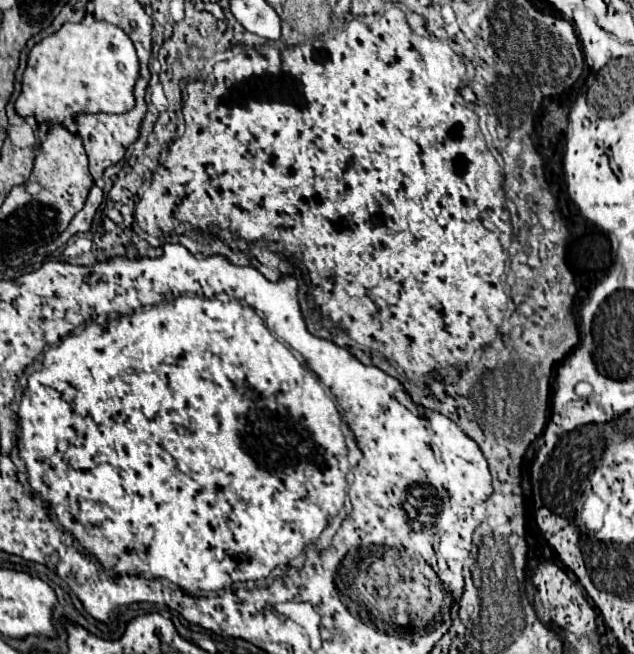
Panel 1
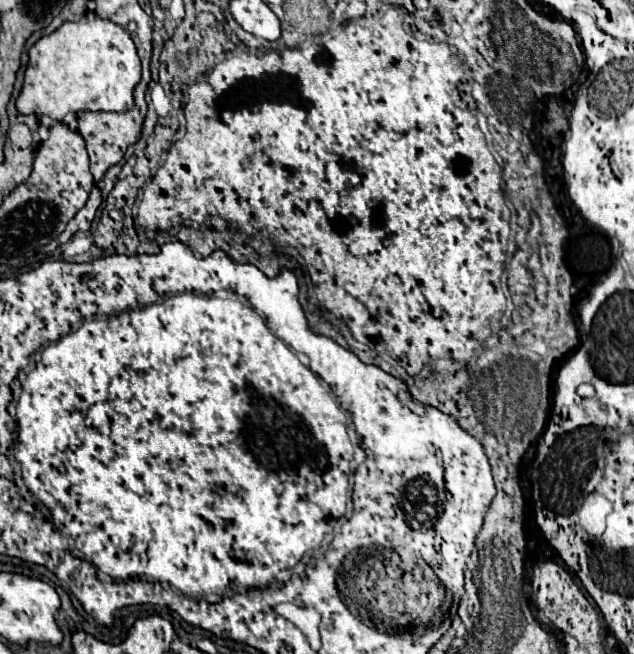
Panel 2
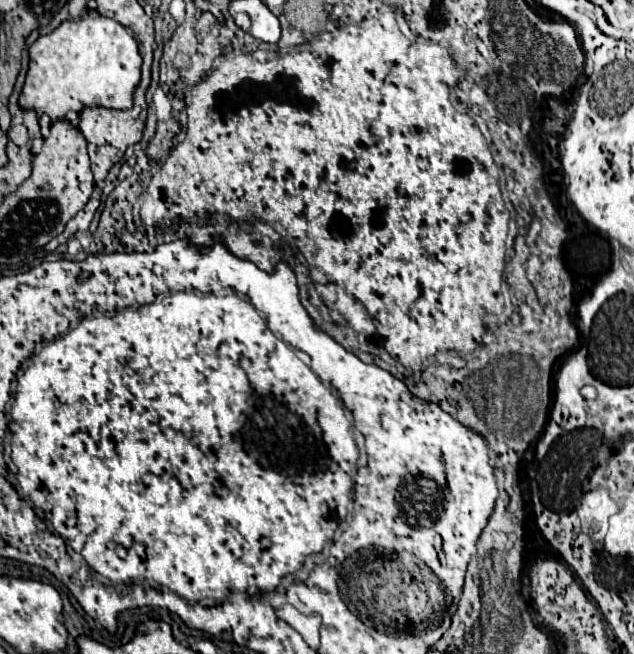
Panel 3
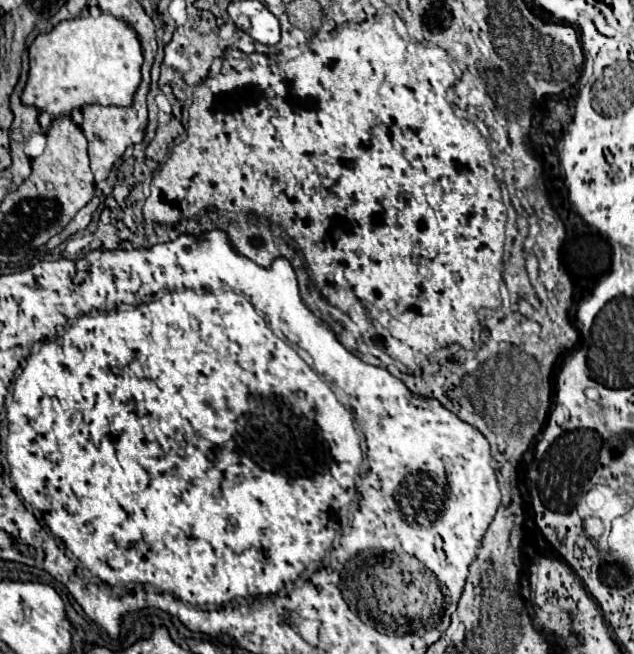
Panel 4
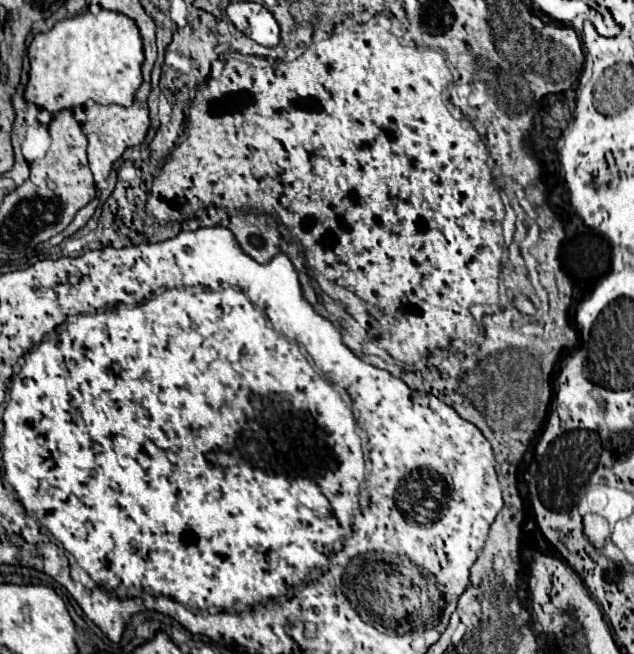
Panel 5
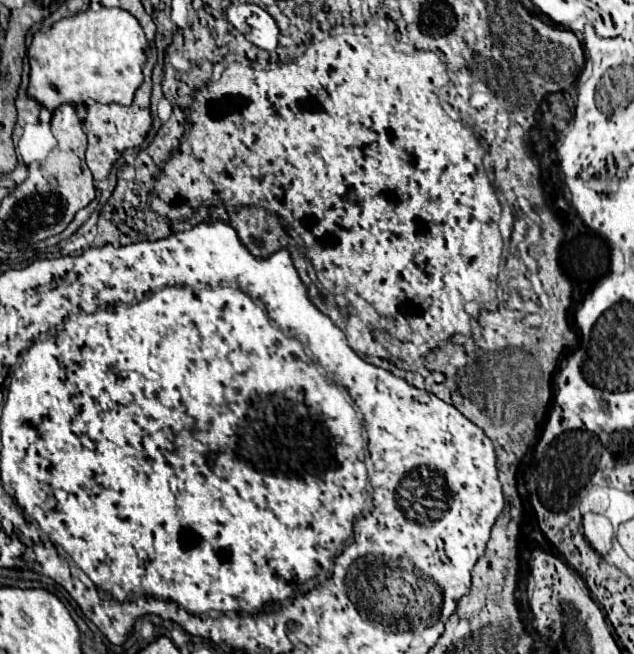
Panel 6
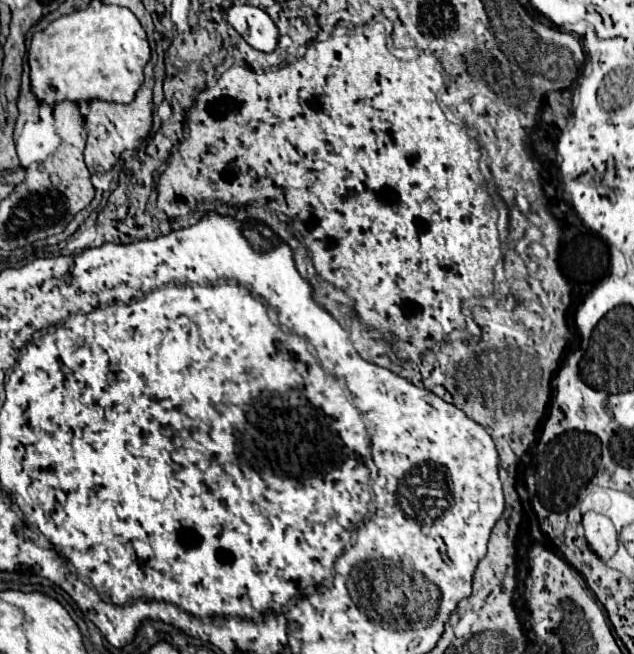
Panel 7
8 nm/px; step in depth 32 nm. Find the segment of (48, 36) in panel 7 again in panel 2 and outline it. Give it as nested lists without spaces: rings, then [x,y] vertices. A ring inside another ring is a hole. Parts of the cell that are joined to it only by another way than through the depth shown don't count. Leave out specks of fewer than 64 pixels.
[[[104,18],[64,22],[56,32],[30,48],[24,88],[16,100],[20,114],[50,116],[62,122],[68,112],[126,112],[134,106],[134,86],[140,80],[140,58],[128,32]]]

